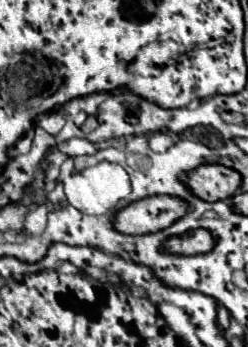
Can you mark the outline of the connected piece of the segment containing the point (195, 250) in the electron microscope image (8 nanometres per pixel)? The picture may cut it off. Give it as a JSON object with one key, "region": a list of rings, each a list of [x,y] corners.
{"region":[[[199,228],[199,230],[185,232],[183,236],[169,238],[165,248],[173,254],[205,254],[211,248],[215,248],[215,242],[217,238],[209,230]]]}

